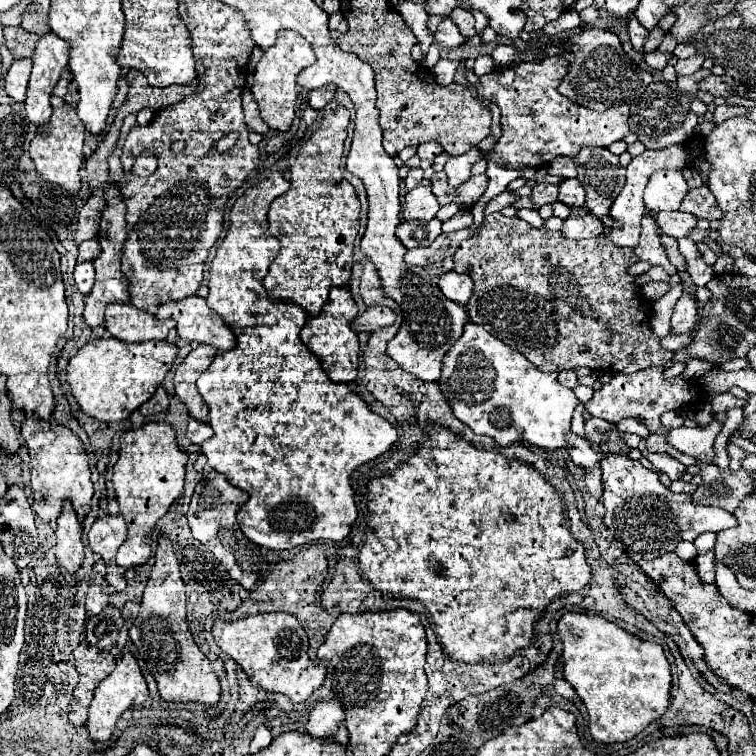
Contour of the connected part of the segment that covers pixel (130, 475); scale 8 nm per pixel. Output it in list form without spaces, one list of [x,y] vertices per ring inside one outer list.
[[[145,423],[139,429],[121,435],[119,459],[113,467],[113,485],[121,515],[127,519],[127,539],[117,551],[117,565],[121,569],[139,567],[151,553],[151,531],[155,523],[167,513],[169,505],[183,493],[187,453],[179,449],[175,429],[167,423]]]

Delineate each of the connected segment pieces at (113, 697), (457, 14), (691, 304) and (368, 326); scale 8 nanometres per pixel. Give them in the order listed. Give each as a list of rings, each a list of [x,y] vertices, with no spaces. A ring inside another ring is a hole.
[[[125,653],[119,661],[117,667],[111,675],[107,675],[95,689],[95,697],[89,705],[89,719],[87,719],[87,729],[91,733],[93,741],[109,741],[115,729],[117,719],[121,717],[121,713],[129,707],[139,707],[145,699],[149,697],[149,689],[147,689],[147,681],[135,661],[135,657],[131,653]]]
[[[455,9],[451,15],[451,21],[459,27],[459,31],[465,35],[465,37],[473,37],[477,35],[475,31],[475,19],[473,19],[473,13],[471,11],[465,11],[465,9]]]
[[[683,293],[675,305],[673,317],[671,317],[671,325],[673,325],[673,333],[691,333],[695,329],[695,323],[699,321],[699,313],[697,313],[697,301],[691,293]]]
[[[369,307],[365,313],[361,313],[353,323],[353,331],[361,333],[373,333],[381,327],[389,327],[395,323],[395,313],[389,307]]]

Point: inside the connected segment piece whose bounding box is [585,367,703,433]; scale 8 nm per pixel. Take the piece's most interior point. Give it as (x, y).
(646, 394)

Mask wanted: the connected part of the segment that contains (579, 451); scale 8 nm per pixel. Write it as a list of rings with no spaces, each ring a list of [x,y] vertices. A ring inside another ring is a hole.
[[[569,431],[567,433],[567,443],[569,443],[569,455],[571,455],[575,465],[585,467],[585,469],[599,469],[599,463],[597,463],[599,455],[591,449],[587,439],[583,439],[577,433]]]

